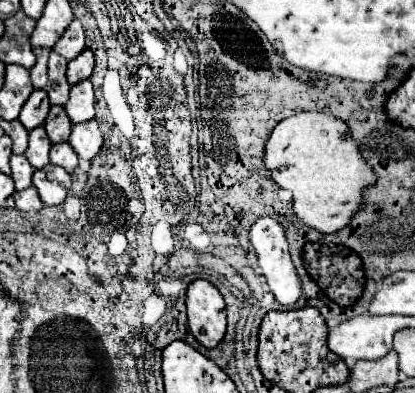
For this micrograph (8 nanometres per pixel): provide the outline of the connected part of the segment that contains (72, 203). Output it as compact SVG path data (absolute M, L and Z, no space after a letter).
M67 195L65 203L63 203L63 209L65 209L67 219L75 221L75 219L79 217L79 197L75 197L75 195Z

